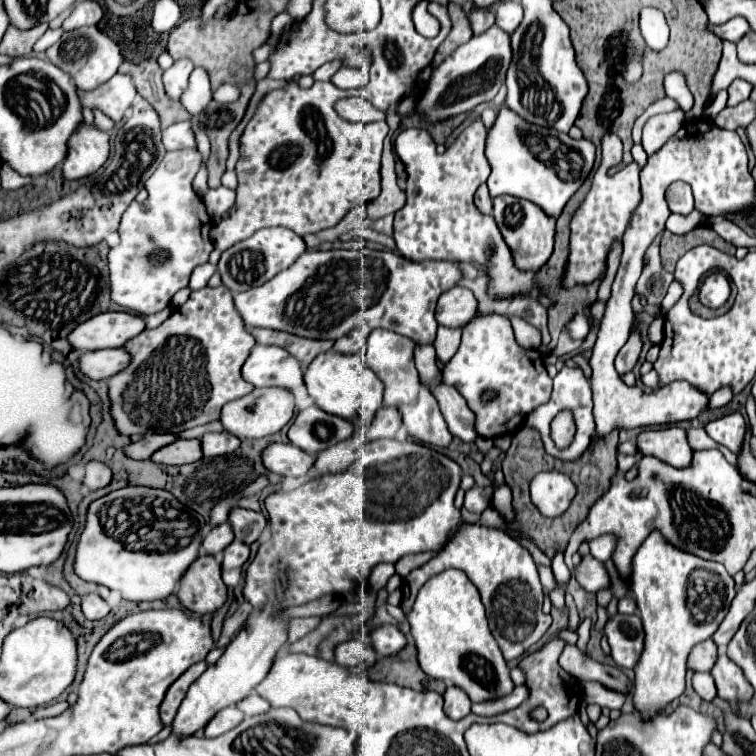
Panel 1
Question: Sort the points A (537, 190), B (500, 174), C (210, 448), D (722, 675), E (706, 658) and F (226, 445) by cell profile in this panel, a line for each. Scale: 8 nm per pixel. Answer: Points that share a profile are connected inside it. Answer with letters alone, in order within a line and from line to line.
A B
C F
D
E

